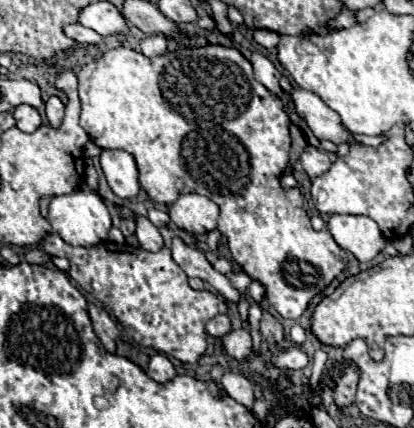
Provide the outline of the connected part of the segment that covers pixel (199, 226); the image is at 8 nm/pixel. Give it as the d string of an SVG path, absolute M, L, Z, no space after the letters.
M189 192L189 194L181 194L171 204L169 216L177 228L183 228L193 234L203 234L217 226L219 206L207 196Z

